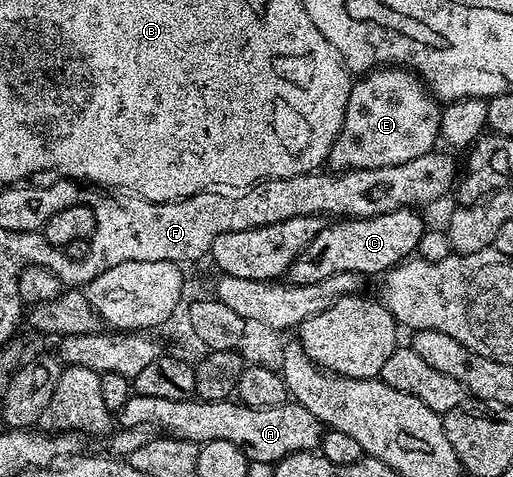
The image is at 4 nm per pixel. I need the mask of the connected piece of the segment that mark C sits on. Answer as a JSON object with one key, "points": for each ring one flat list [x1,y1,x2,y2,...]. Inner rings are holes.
{"points":[[403,207,369,219,344,217,329,222,288,267,287,280,294,284,314,284,342,272,358,272,366,277,386,273,415,252,426,230,426,223,420,220,420,215,419,210]]}

